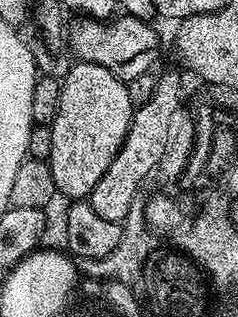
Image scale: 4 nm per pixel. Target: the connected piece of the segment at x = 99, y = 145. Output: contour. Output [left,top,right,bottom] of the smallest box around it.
[47,60,134,199]

